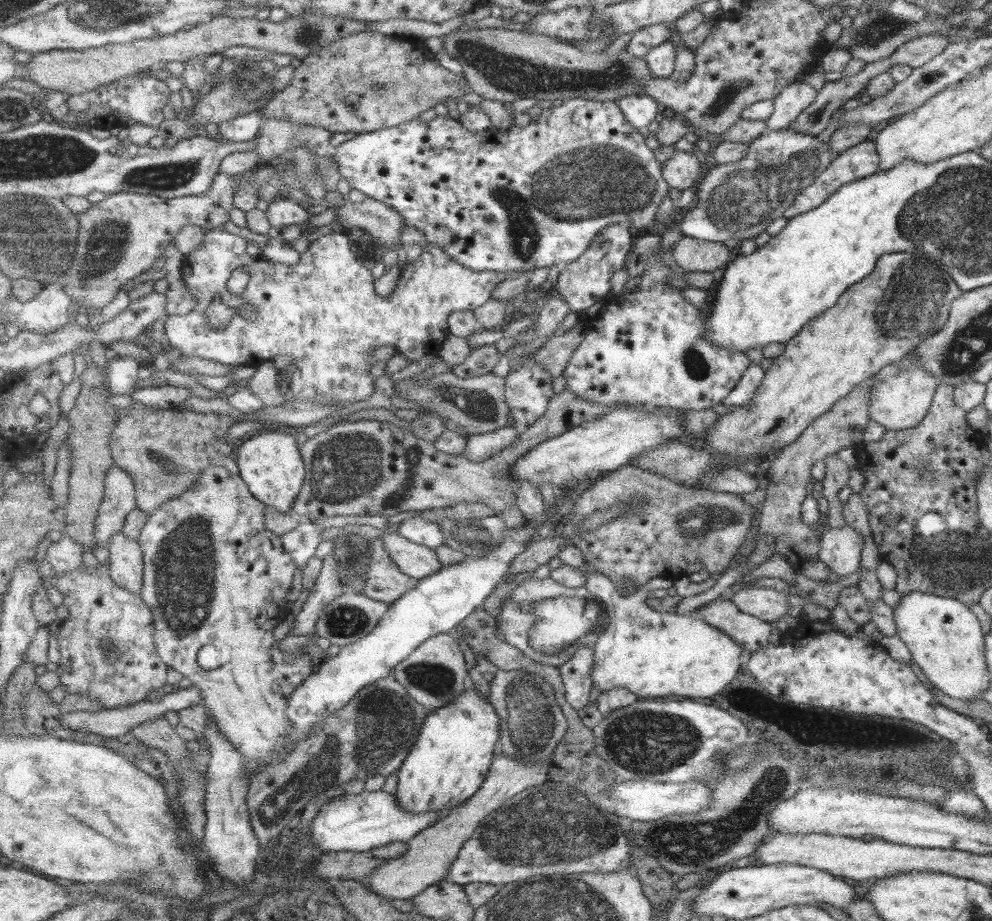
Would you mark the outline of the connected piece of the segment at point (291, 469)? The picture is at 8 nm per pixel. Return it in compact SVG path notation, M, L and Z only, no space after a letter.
M264 431L243 442L234 459L237 461L241 478L248 483L249 490L261 502L274 506L281 513L291 512L302 492L306 476L304 455L297 446L295 431Z

